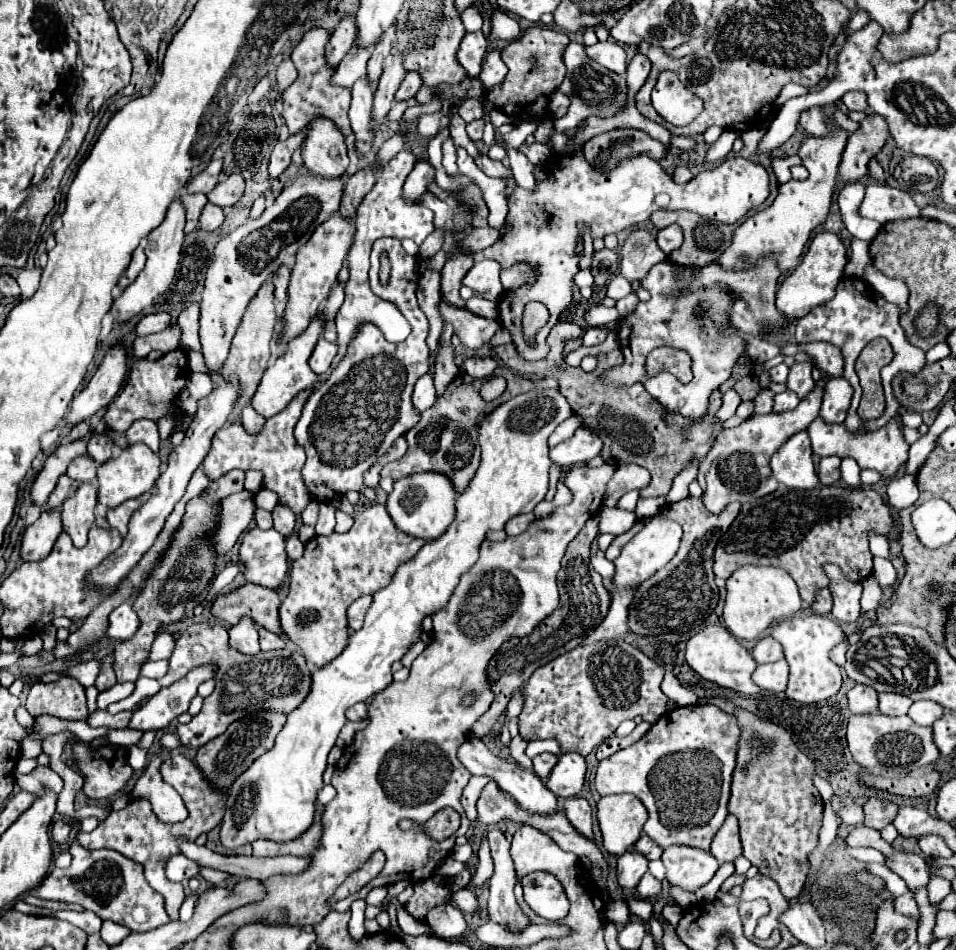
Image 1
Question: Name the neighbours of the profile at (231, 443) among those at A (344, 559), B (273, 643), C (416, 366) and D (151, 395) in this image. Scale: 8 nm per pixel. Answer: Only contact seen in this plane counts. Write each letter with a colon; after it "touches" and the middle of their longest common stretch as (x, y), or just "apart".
A: apart
B: apart
C: touches (302, 447)
D: apart

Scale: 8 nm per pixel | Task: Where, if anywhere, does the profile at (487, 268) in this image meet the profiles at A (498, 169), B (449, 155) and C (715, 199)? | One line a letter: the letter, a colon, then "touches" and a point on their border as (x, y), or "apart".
A: apart
B: apart
C: touches (495, 261)

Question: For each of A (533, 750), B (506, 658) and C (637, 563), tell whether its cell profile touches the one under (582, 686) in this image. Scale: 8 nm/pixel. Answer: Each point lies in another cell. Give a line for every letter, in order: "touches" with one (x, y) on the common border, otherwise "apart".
A: touches (549, 738)
B: touches (549, 661)
C: touches (608, 640)

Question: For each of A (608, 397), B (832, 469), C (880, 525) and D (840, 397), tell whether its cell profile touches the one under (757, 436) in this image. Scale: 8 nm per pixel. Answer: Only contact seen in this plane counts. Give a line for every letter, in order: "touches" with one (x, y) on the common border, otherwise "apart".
A: touches (711, 446)
B: apart
C: touches (761, 497)
D: touches (821, 402)

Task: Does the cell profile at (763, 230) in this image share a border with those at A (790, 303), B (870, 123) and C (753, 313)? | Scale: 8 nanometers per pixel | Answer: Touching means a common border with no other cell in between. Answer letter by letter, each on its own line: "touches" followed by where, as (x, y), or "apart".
A: touches (796, 265)
B: touches (840, 159)
C: touches (753, 264)

